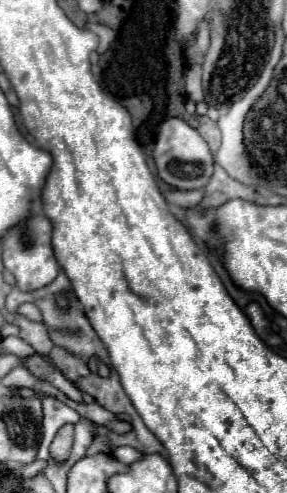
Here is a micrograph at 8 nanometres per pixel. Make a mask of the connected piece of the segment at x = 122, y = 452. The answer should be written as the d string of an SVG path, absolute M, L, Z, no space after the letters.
M129 446L117 447L112 451L112 457L127 465L140 459L142 456L142 452Z

